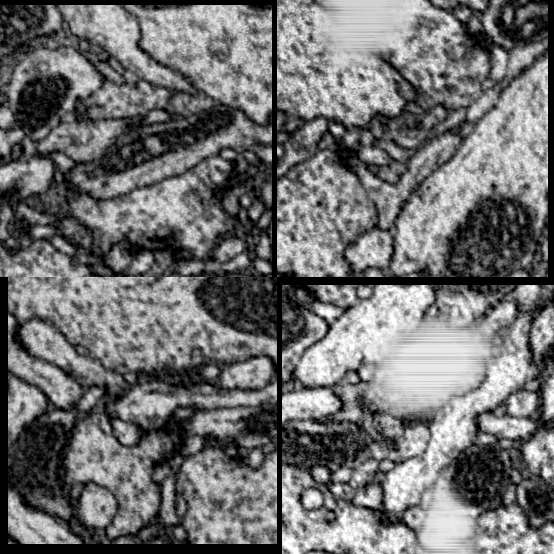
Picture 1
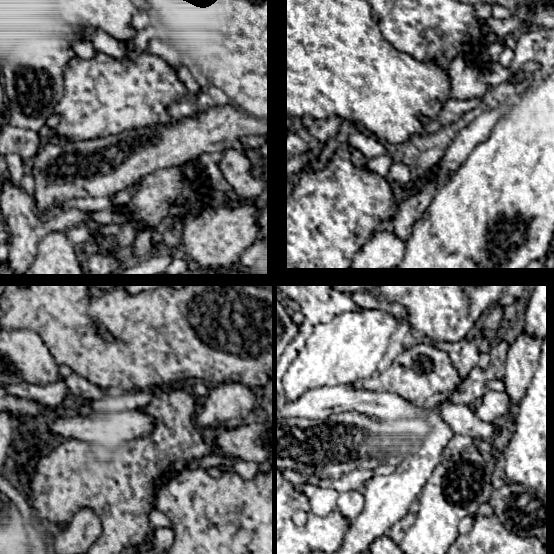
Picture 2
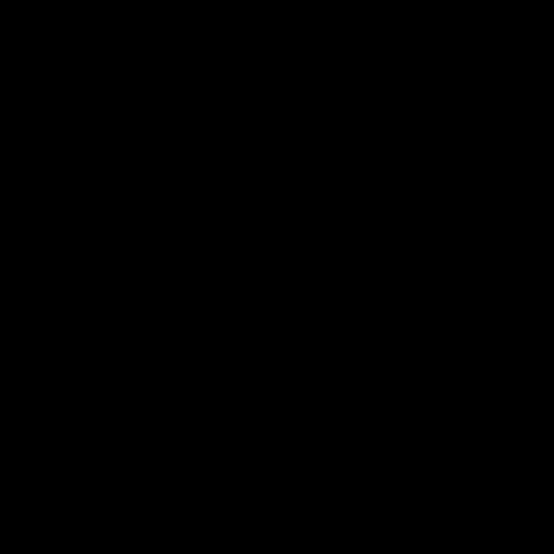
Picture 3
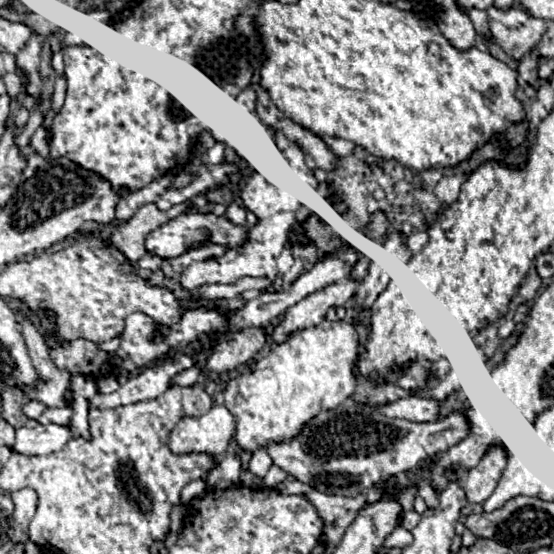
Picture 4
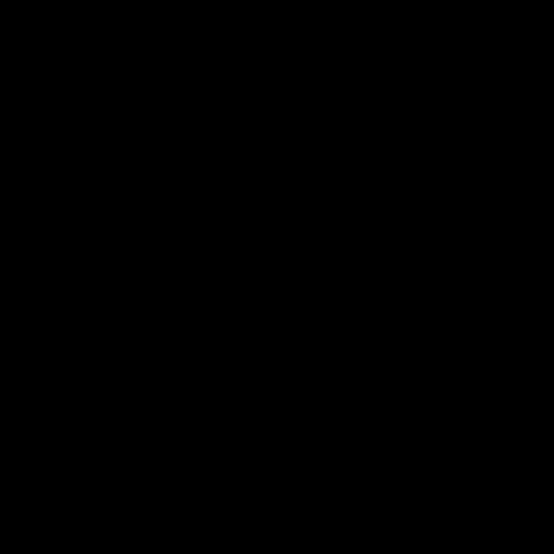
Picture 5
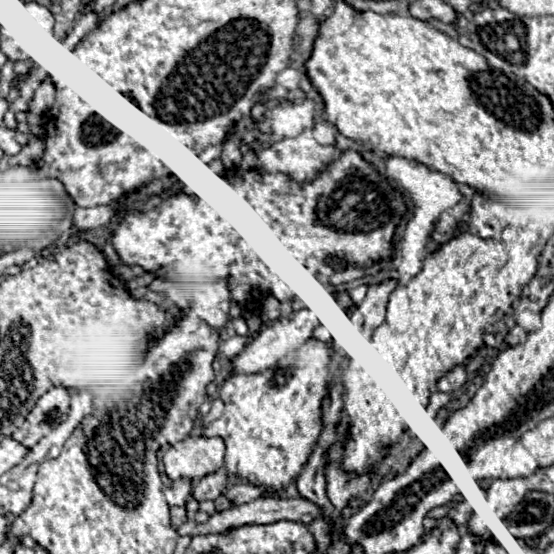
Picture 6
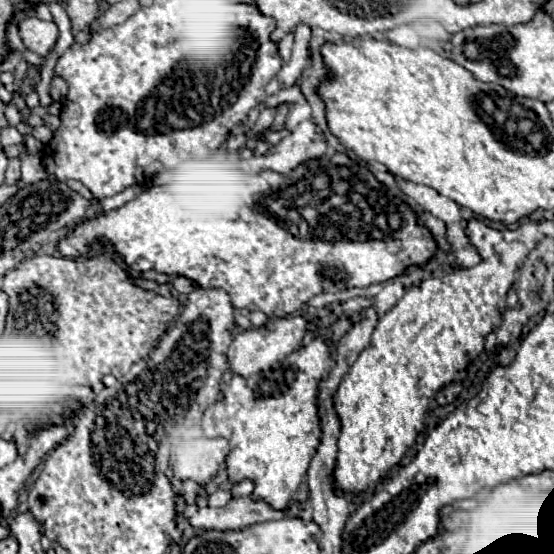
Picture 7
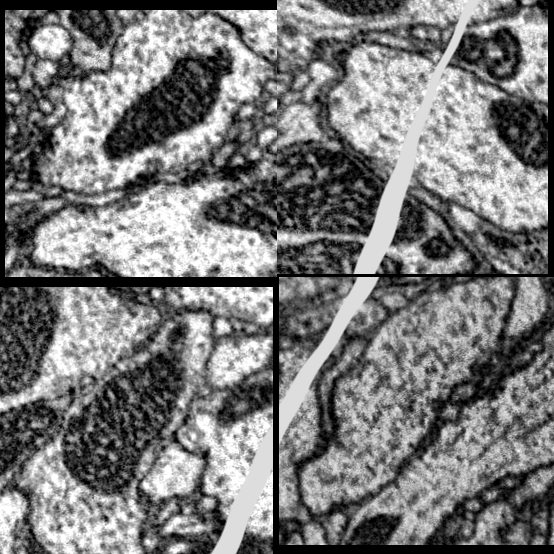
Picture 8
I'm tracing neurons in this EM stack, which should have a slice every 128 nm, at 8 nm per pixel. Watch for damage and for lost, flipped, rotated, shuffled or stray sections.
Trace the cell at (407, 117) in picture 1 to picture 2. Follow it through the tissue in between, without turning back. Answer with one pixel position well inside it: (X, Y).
(467, 83)

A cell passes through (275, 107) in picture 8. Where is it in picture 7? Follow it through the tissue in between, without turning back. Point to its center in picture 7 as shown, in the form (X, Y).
(266, 119)

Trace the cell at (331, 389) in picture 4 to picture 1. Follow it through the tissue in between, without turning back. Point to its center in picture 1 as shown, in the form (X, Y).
(366, 335)

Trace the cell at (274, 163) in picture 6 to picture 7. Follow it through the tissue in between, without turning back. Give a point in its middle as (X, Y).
(300, 145)

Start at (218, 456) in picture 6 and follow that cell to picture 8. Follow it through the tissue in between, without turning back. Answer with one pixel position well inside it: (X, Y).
(178, 473)

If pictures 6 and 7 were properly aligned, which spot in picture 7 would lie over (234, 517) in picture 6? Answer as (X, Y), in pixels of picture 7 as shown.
(246, 506)

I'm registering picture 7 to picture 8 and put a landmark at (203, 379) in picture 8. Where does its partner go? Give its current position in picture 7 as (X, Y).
(221, 376)

